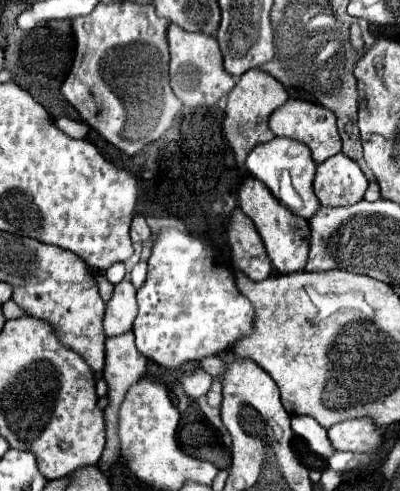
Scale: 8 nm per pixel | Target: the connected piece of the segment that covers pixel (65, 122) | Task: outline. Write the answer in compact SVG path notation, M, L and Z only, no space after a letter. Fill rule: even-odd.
M58 118L56 126L70 138L84 138L88 134L88 124L76 122L72 118Z

